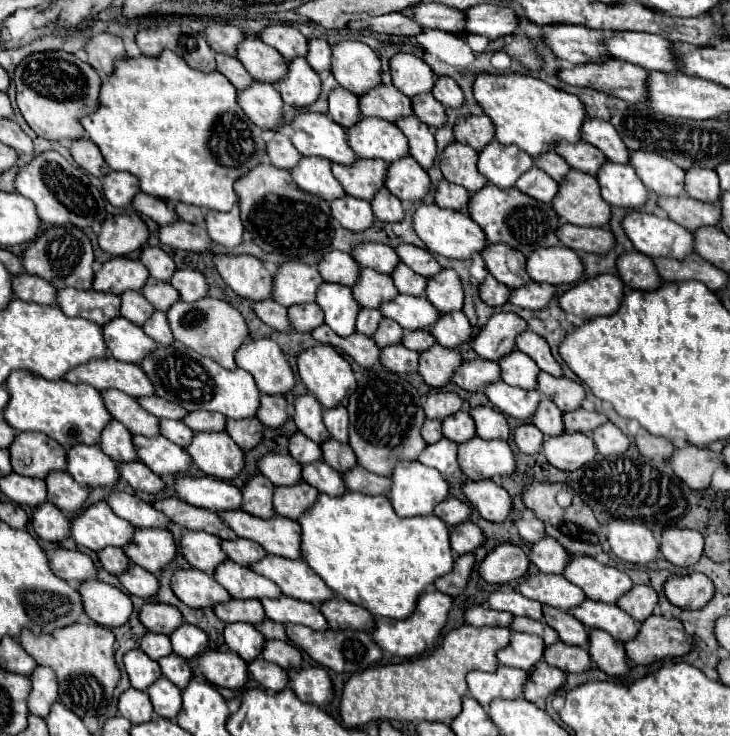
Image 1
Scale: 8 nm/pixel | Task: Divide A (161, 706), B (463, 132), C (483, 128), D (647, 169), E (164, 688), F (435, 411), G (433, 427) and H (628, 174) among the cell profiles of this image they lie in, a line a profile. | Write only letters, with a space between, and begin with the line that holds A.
A E
B C
D
F
G
H

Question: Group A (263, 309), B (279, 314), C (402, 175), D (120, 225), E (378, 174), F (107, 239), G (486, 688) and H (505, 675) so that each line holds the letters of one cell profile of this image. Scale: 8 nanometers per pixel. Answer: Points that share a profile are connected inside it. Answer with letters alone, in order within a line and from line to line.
A B
C
D F
E
G H

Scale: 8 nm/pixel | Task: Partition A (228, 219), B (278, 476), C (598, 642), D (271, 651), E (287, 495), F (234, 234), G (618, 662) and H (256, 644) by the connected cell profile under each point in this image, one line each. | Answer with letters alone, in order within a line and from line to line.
A F
B
C G
D
E
H

